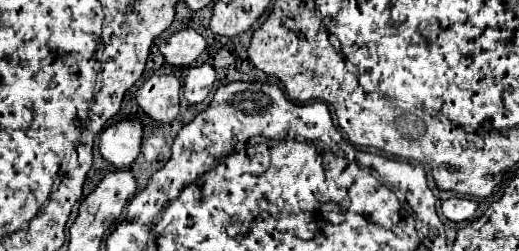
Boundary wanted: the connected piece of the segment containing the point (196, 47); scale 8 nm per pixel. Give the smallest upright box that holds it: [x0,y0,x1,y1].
[159,29,207,67]

